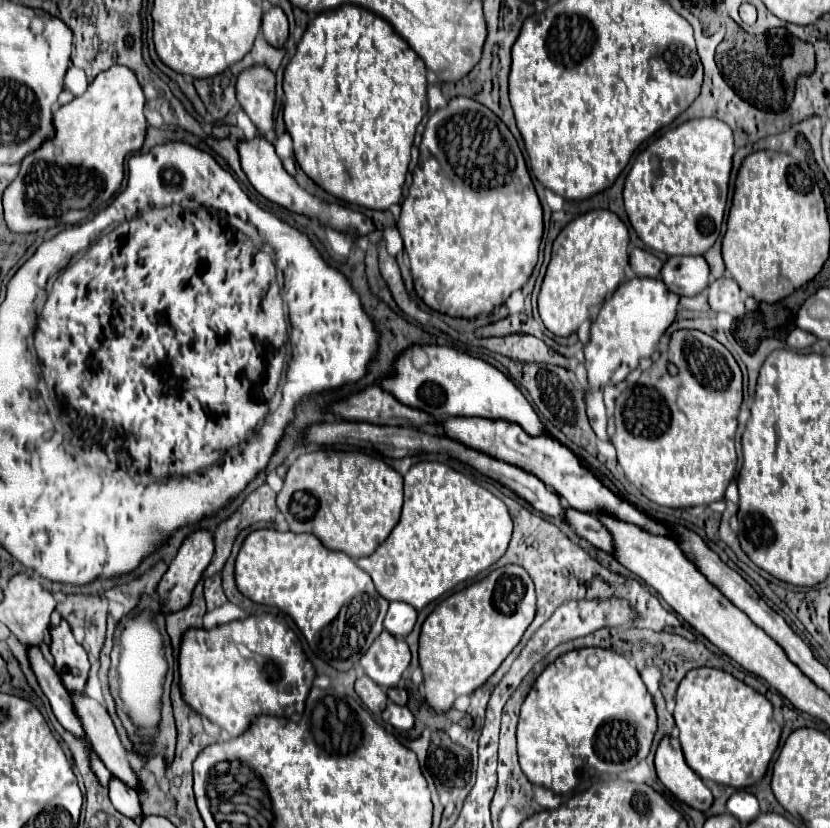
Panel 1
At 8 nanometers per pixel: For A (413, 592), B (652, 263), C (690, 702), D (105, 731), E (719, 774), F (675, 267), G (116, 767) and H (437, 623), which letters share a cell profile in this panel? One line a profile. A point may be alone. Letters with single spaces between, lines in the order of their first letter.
A
B
C E
D G
F
H

